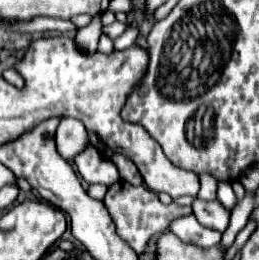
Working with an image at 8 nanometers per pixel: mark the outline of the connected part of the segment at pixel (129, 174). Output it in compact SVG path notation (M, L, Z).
M115 154L115 156L111 158L111 162L117 166L121 180L125 180L125 182L129 182L129 184L135 184L135 186L139 186L139 184L143 182L143 180L141 180L141 174L137 172L137 166L135 166L129 158L125 158L123 154Z

